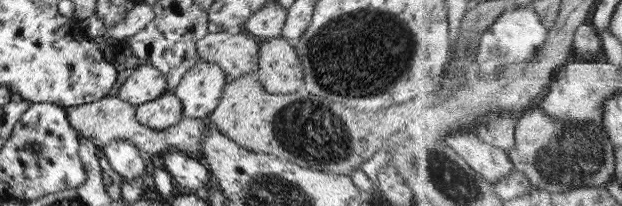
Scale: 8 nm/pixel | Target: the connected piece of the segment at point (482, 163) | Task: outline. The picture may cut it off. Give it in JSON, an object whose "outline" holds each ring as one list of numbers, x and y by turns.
{"outline":[[475,132,454,133,446,138,445,142,455,149,472,169,481,173,489,182,494,183,514,171,514,165,508,157,507,150,480,140]]}

